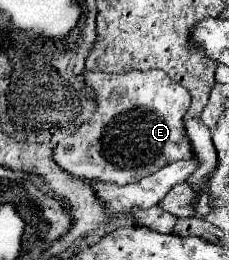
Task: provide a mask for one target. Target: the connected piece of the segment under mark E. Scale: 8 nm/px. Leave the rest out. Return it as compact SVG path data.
M131 70L125 74L87 72L83 80L97 92L99 110L73 136L55 148L55 162L71 174L133 184L165 164L191 156L191 142L185 134L183 114L189 106L189 92L161 70Z

